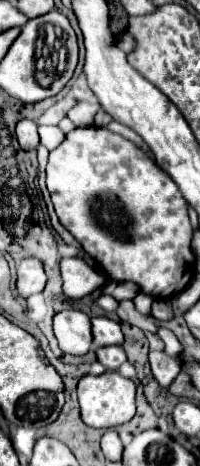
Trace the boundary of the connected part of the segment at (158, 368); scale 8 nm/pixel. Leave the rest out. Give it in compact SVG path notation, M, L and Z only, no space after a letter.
M150 352L150 366L156 382L162 388L168 388L170 382L180 374L180 364L164 352Z

